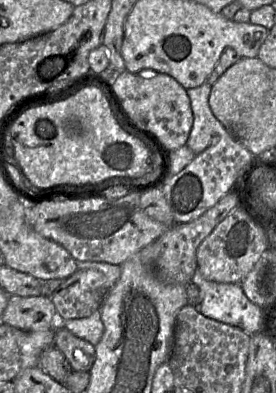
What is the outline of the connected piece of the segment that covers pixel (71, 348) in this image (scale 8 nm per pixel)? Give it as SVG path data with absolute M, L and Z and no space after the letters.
M65 327L55 330L54 345L68 360L74 371L87 371L95 361L95 346L77 337Z

